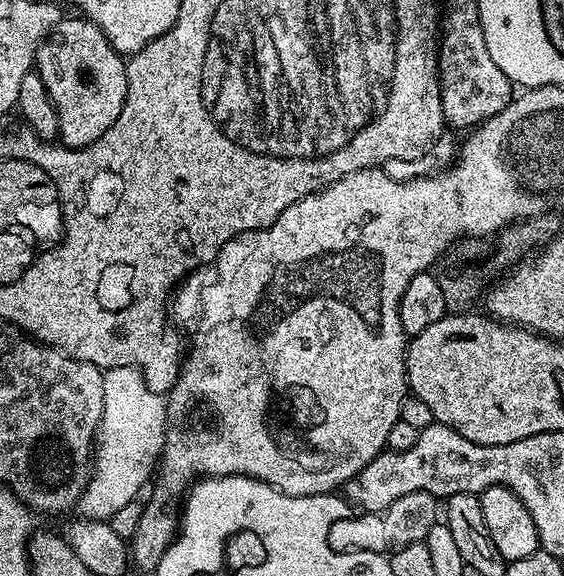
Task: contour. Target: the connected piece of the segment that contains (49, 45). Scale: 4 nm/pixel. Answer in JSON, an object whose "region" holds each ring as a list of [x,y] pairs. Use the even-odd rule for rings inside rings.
{"region":[[[66,17],[57,23],[34,54],[34,67],[58,114],[58,134],[64,147],[92,145],[120,117],[126,100],[127,60],[91,19],[77,18]]]}

